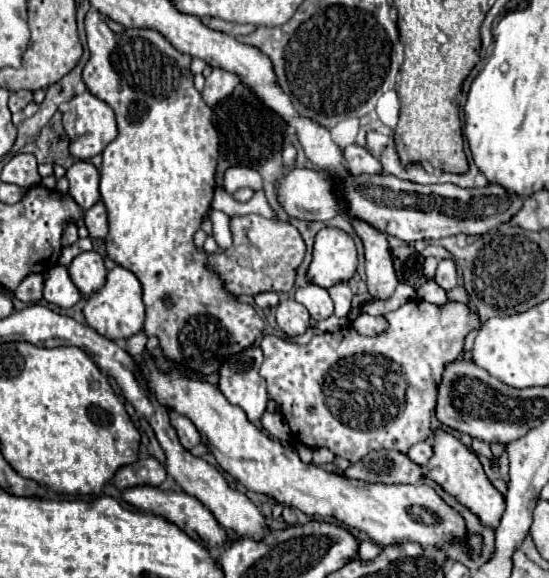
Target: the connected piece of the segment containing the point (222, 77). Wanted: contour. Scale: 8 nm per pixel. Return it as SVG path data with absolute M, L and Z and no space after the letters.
M214 68L212 74L206 78L206 86L202 90L202 98L204 102L212 108L216 106L222 98L230 96L232 90L240 84L240 78L236 74L230 74L226 70L220 70L220 68Z

